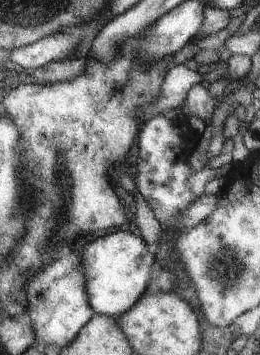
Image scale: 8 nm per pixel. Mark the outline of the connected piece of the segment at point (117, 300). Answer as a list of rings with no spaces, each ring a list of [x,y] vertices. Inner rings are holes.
[[[115,230],[85,244],[79,254],[86,295],[95,314],[117,318],[138,302],[151,278],[153,264],[153,258],[145,250],[143,240],[139,236]]]

